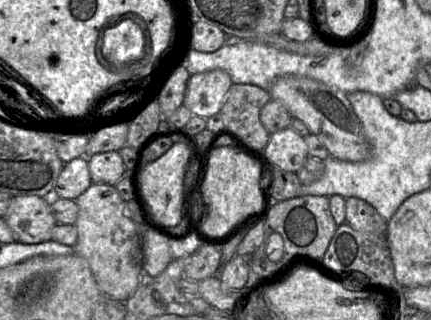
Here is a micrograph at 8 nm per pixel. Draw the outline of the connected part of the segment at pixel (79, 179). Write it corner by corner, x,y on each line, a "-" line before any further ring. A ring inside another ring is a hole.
77,157
65,163
55,186
53,197
77,199
92,184
86,157

